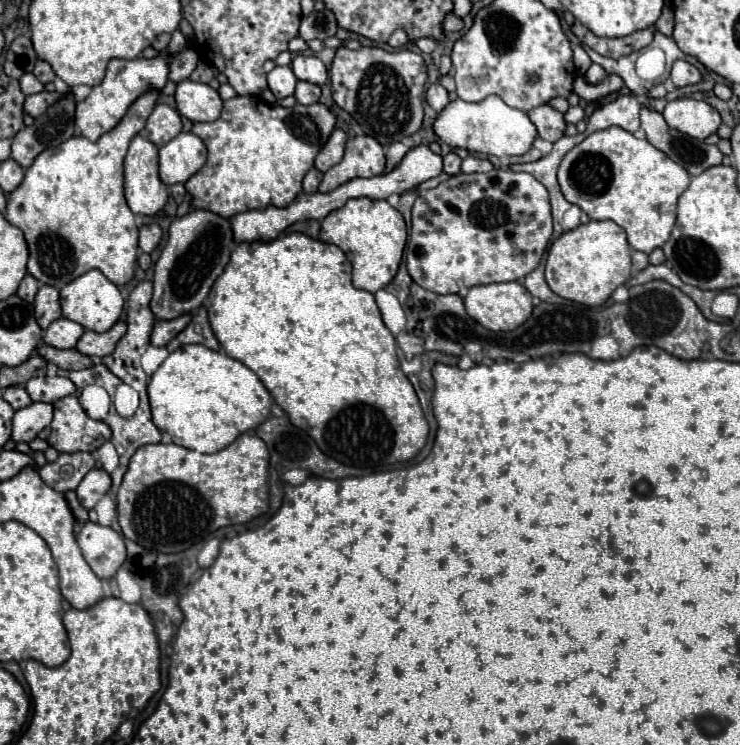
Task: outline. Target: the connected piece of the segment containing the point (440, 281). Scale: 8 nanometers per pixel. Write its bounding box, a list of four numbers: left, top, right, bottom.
[407,168,553,294]

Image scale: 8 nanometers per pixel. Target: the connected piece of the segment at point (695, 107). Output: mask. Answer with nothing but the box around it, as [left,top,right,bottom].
[663,98,721,140]

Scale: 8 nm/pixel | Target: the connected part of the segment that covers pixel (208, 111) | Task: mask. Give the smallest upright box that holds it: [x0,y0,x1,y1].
[175,80,223,122]

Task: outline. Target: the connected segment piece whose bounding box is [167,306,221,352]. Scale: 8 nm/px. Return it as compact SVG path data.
M201 306L193 320L187 324L187 328L183 332L179 332L169 344L167 344L167 350L173 352L177 350L179 346L185 346L185 344L203 344L211 350L221 350L221 344L217 342L211 326L209 326L209 320L207 320L207 310Z

